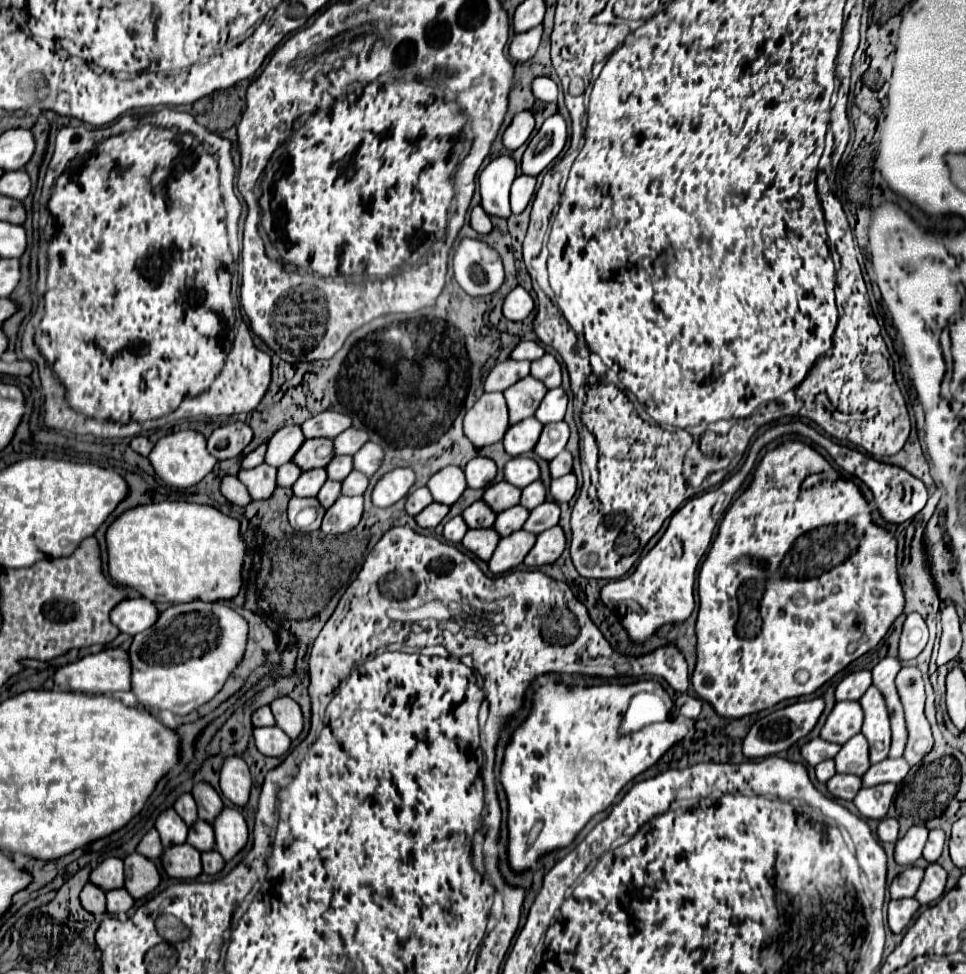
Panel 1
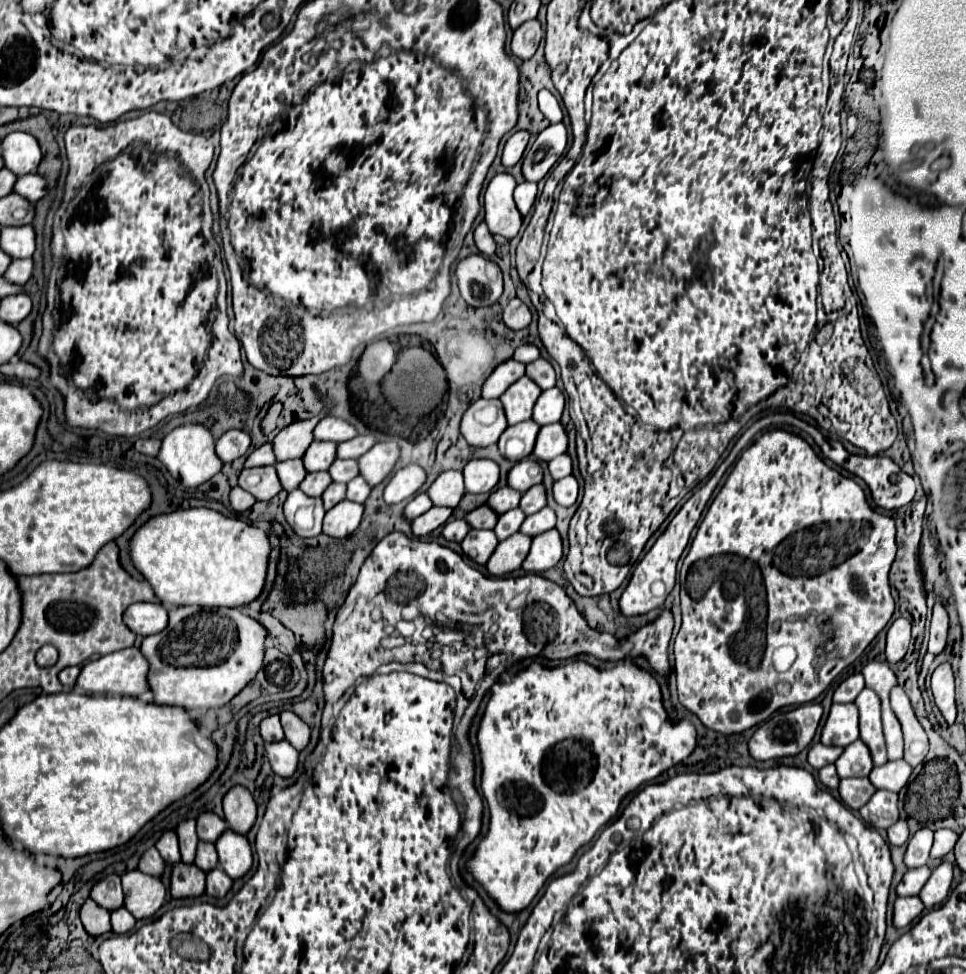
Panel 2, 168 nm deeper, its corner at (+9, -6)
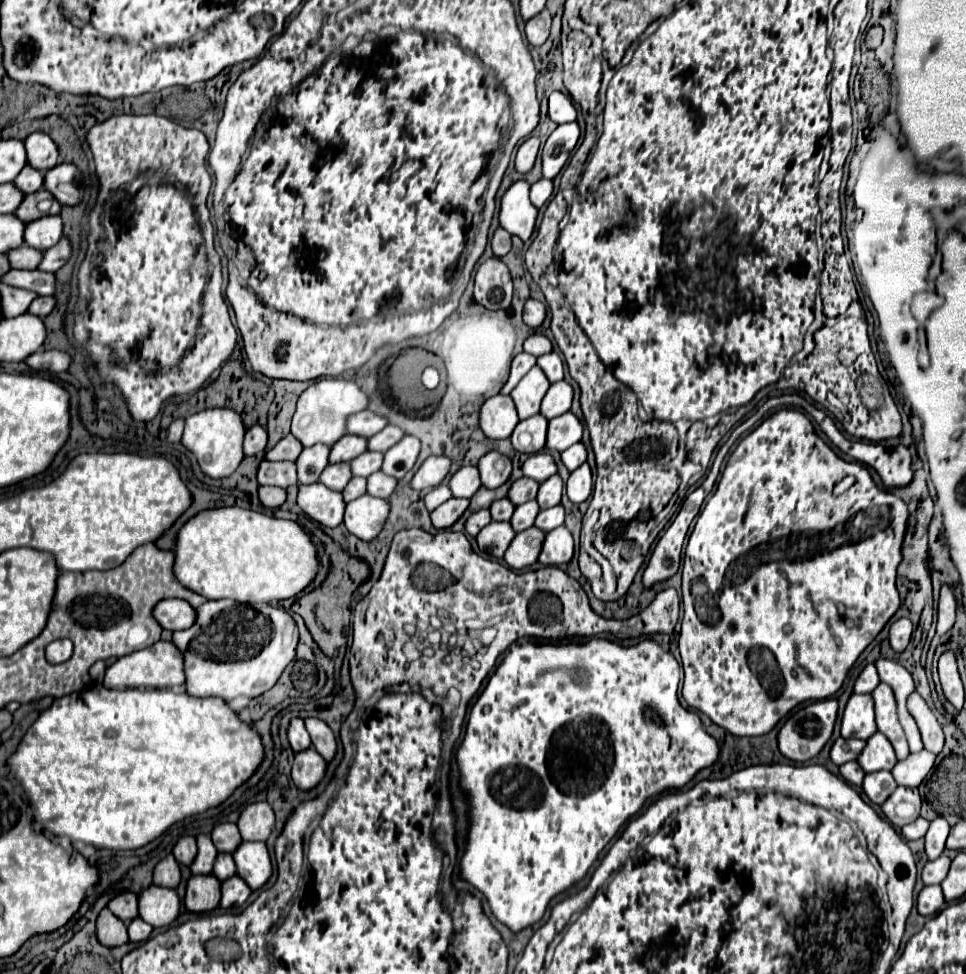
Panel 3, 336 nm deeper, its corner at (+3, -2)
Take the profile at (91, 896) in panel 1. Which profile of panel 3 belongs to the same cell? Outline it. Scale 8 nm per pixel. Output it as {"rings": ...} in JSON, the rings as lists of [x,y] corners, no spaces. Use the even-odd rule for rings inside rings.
{"rings":[[[107,908],[99,914],[97,918],[97,938],[103,946],[107,948],[115,948],[115,946],[121,946],[121,944],[127,944],[129,942],[129,936],[127,936],[127,926],[121,924],[117,920],[117,916],[113,916]]]}

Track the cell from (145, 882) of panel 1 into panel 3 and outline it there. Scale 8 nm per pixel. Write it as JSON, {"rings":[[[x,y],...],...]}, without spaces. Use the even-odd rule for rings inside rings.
{"rings":[[[149,886],[139,896],[139,916],[153,928],[169,926],[179,916],[179,896],[175,890]]]}

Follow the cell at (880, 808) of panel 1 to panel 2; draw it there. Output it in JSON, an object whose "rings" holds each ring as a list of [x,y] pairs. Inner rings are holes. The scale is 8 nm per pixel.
{"rings":[[[877,790],[865,806],[859,808],[859,816],[873,828],[889,828],[897,822],[897,794],[889,790]]]}

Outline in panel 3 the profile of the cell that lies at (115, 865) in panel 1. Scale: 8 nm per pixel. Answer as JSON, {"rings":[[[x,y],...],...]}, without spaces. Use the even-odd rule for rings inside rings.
{"rings":[[[123,892],[119,896],[115,896],[109,902],[109,910],[123,920],[125,924],[129,924],[131,920],[135,920],[139,916],[139,906],[137,906],[137,896],[133,892]]]}

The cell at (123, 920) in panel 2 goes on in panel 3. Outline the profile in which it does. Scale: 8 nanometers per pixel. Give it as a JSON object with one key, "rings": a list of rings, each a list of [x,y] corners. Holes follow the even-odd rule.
{"rings":[[[139,918],[139,920],[133,920],[133,922],[127,926],[127,930],[129,930],[131,942],[135,942],[135,944],[145,942],[145,940],[151,936],[151,932],[153,932],[151,924],[145,924],[141,918]]]}

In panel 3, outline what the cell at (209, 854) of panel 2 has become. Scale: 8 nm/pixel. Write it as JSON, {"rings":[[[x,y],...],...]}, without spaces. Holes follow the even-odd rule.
{"rings":[[[219,854],[217,856],[217,864],[213,868],[213,874],[223,882],[223,880],[229,880],[229,876],[235,876],[237,874],[237,866],[233,862],[233,856],[229,854]]]}

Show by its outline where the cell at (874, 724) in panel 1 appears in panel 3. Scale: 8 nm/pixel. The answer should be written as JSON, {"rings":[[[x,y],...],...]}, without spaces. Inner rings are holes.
{"rings":[[[881,682],[873,690],[873,700],[875,700],[875,718],[877,718],[879,732],[883,732],[891,740],[891,744],[897,752],[897,758],[905,760],[909,756],[909,744],[907,744],[905,732],[897,720],[897,702],[895,702],[891,686]]]}

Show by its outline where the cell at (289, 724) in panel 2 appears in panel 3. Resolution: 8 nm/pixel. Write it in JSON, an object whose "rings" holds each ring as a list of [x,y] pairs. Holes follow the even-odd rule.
{"rings":[[[307,718],[305,720],[305,726],[311,734],[311,740],[313,740],[313,748],[327,760],[331,762],[337,754],[337,738],[333,734],[333,730],[319,718]]]}

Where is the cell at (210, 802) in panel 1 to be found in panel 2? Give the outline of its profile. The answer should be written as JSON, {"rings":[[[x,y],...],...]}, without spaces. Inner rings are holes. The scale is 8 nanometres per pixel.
{"rings":[[[201,812],[197,818],[197,836],[205,842],[215,842],[225,828],[225,820],[221,820],[215,812]]]}

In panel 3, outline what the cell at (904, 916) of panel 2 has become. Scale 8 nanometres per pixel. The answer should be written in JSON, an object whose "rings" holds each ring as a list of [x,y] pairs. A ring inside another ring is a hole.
{"rings":[[[925,886],[917,898],[917,910],[923,916],[933,916],[943,908],[943,904],[945,904],[945,898],[943,898],[941,886]]]}

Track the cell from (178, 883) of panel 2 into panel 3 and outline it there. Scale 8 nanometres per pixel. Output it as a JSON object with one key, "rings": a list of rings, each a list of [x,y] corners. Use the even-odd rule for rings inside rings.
{"rings":[[[191,876],[187,882],[185,906],[191,912],[211,912],[221,902],[221,882],[215,876]]]}

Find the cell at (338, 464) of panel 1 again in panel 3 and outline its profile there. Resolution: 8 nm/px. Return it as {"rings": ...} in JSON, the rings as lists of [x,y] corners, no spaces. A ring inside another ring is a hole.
{"rings":[[[363,452],[353,464],[353,476],[371,476],[373,472],[381,470],[383,464],[383,454],[381,452]]]}

